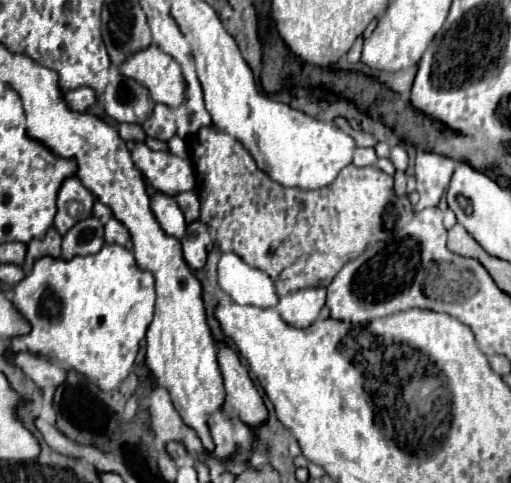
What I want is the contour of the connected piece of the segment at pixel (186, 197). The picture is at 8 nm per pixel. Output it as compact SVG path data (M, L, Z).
M194 191L178 193L178 195L174 195L174 199L180 205L180 209L182 209L182 213L184 213L188 223L198 219L198 215L200 215L200 199L198 199L198 195Z

